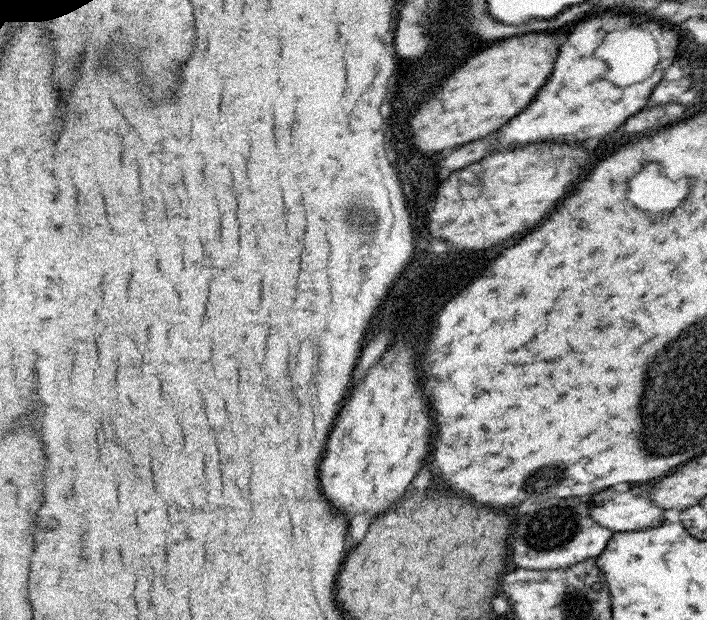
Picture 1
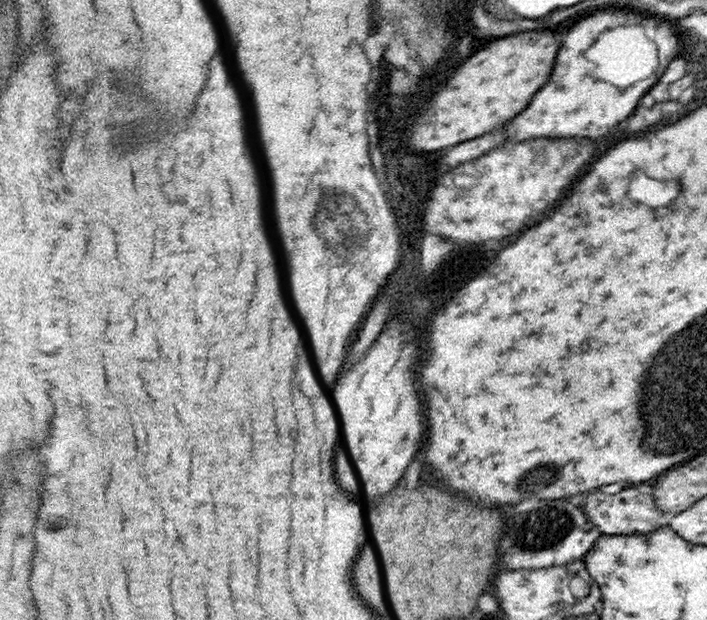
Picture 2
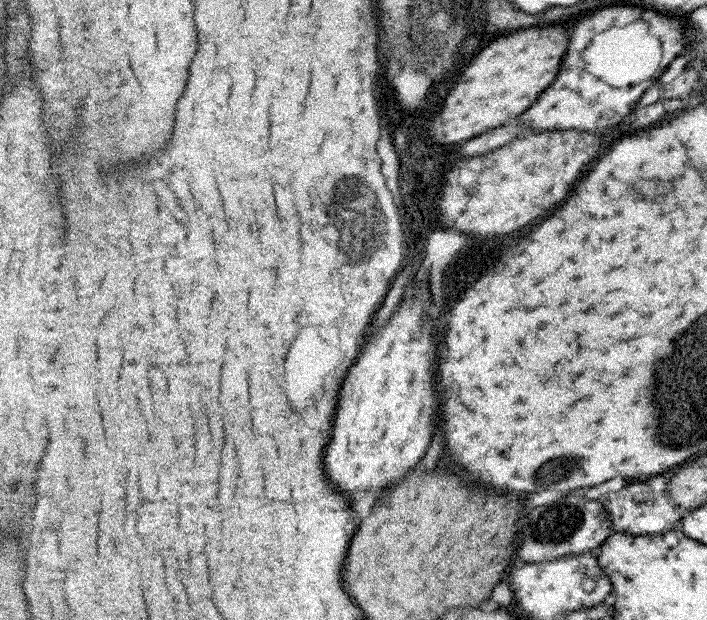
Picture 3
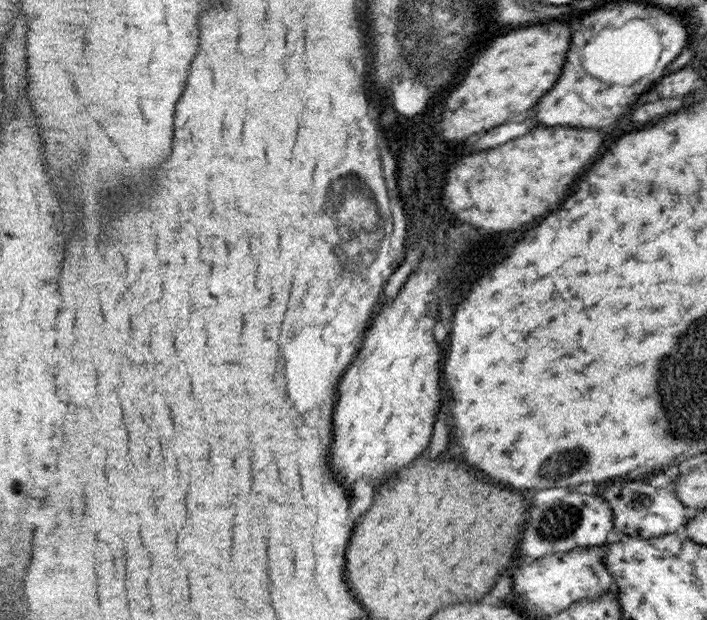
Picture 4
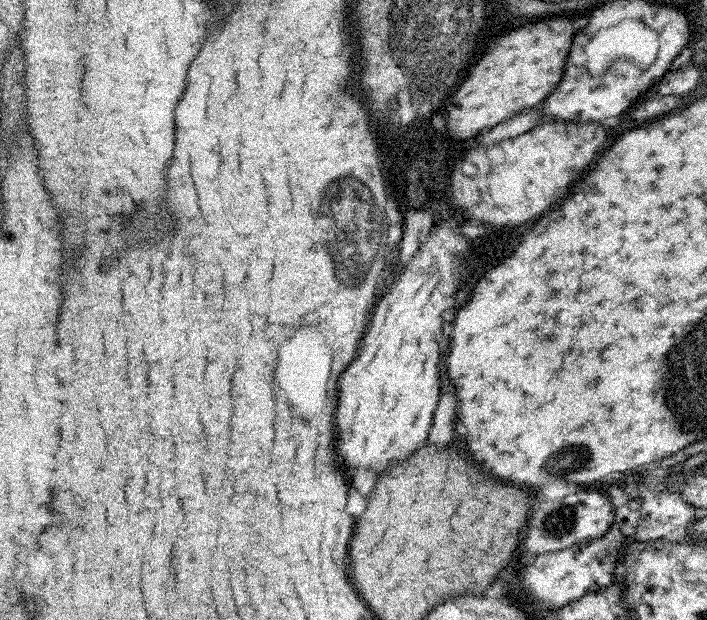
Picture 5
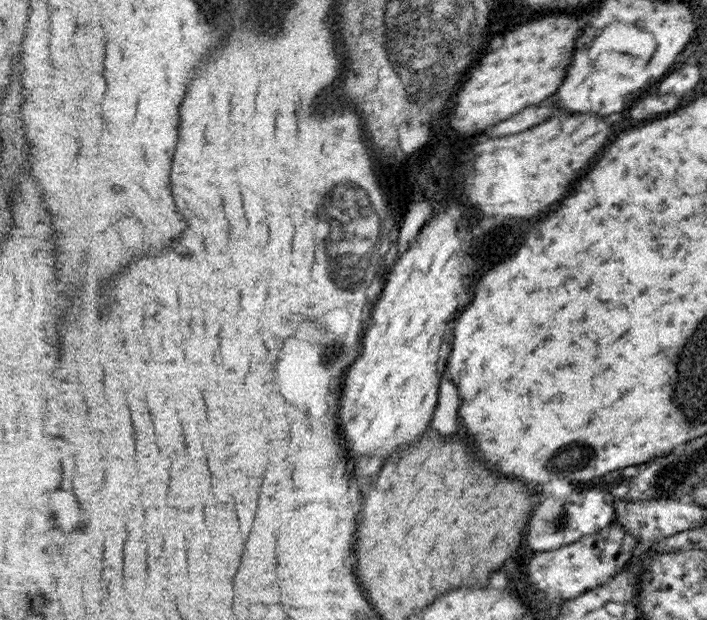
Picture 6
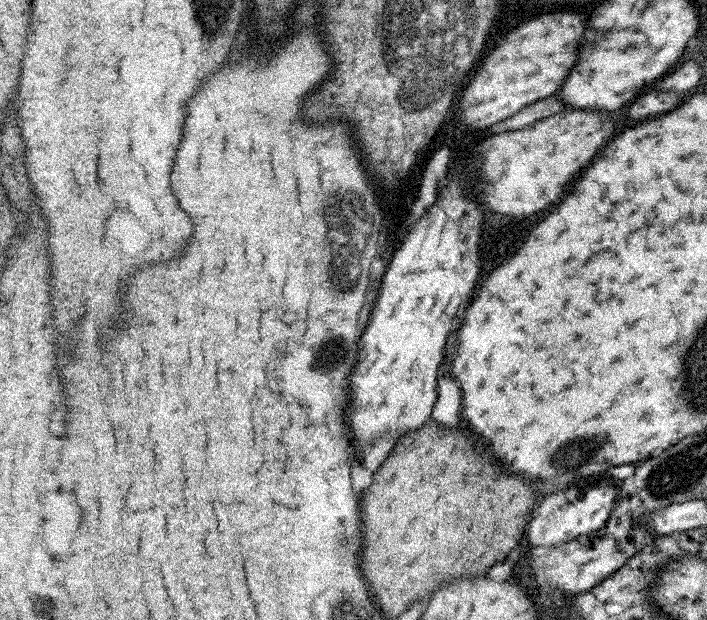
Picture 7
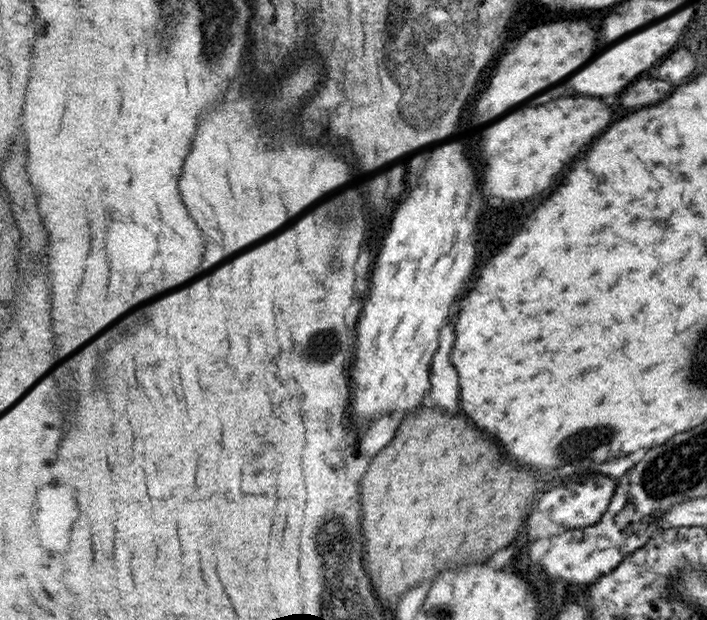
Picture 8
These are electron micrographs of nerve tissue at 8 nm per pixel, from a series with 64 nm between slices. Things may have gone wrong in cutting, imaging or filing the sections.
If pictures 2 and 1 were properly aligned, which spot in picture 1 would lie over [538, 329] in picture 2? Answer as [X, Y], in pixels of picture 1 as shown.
[544, 327]

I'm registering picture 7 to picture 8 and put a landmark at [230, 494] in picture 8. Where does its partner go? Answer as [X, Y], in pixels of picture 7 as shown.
[235, 502]

